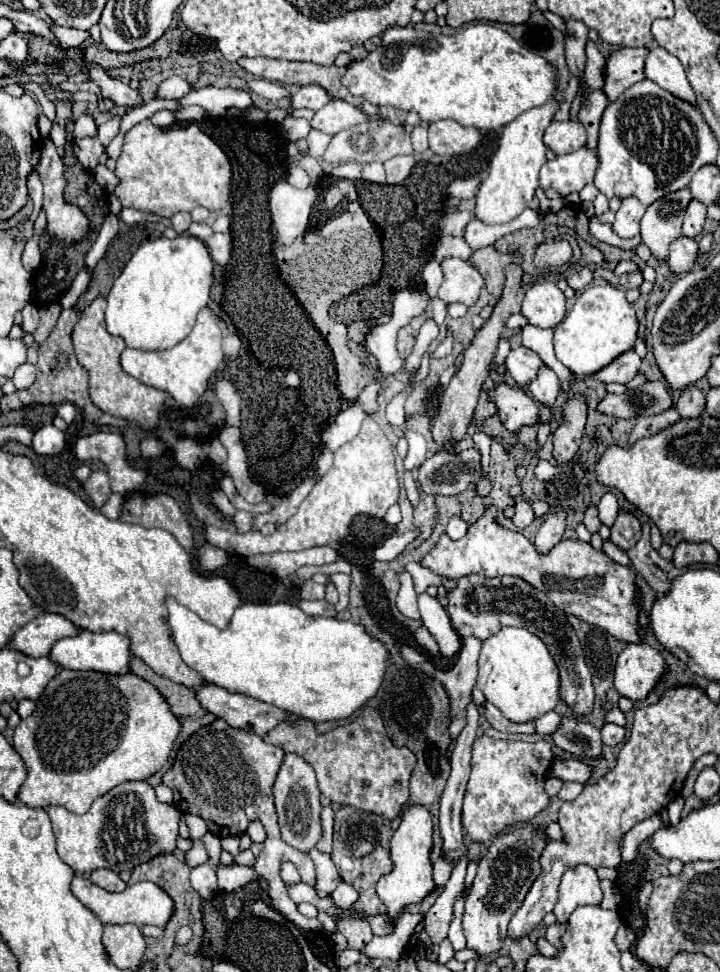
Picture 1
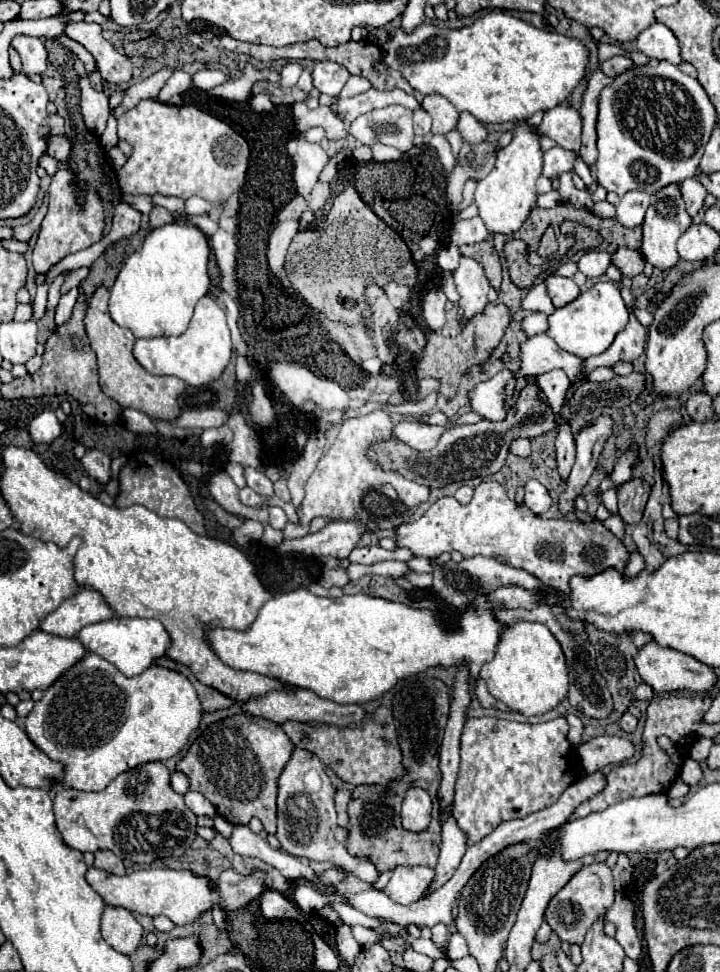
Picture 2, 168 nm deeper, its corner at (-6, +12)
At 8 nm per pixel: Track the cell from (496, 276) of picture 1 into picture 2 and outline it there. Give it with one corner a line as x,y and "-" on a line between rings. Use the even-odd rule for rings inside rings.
490,242
484,244
470,244
470,246
460,246
460,254
474,258
476,262
482,264
486,278
490,280
490,284
500,290
500,282
502,282
502,266
500,266
500,258
496,254
496,250
490,246

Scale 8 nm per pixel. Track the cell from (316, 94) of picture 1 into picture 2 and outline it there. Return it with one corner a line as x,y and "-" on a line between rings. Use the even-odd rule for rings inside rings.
318,62
316,68
312,70
312,78
314,78
314,86
328,96
336,96
340,94
342,86
346,84
346,80
350,78
350,72
336,64
336,62

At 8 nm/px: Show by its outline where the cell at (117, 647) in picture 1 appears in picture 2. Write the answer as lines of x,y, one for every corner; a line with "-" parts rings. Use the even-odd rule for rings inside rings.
112,618
106,622
96,622
84,626
76,636
90,652
102,656
110,664
114,664
124,676
138,676
156,664
158,658
166,656
170,648
170,634
158,620
150,618

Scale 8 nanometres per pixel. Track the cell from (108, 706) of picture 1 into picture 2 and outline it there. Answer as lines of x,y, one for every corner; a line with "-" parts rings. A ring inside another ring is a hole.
88,652
82,662
62,674
46,692
26,718
26,734
52,760
64,764
66,774
62,784
76,790
98,792
104,790
118,774
152,760
168,760
178,754
192,730
202,720
202,704
192,682
170,668
152,666
140,676
124,676
116,666
102,656

